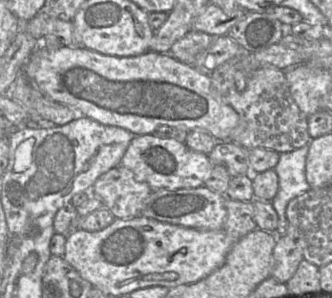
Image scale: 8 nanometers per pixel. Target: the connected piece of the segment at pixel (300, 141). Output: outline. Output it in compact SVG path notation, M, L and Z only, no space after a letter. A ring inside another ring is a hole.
M243 51L240 55L224 62L210 75L211 83L223 102L230 105L239 115L237 126L230 132L228 141L237 143L247 150L271 149L278 153L291 152L311 142L308 132L308 116L294 101L285 71L270 64L260 64L253 58L254 52ZM242 71L246 87L238 91L235 74Z

